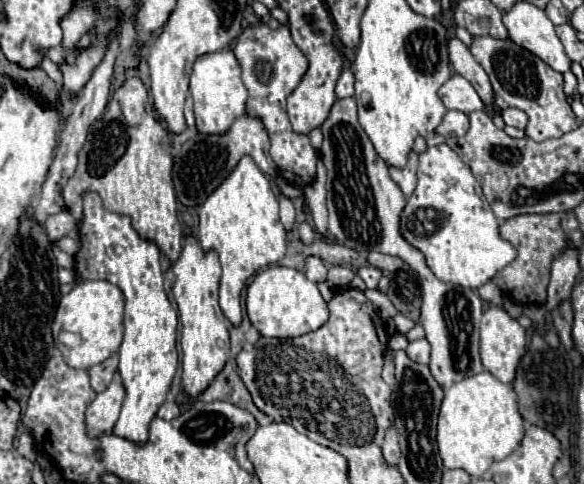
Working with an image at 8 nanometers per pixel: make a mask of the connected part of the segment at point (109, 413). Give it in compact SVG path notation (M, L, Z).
M112 382L104 392L100 392L86 410L86 430L90 438L110 432L118 420L120 406L126 392L120 382Z

